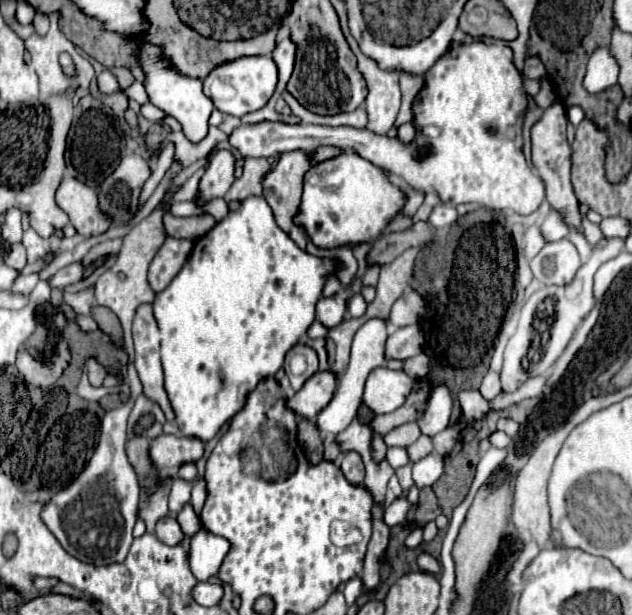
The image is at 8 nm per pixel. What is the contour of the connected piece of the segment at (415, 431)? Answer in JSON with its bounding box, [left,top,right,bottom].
[383,422,421,448]

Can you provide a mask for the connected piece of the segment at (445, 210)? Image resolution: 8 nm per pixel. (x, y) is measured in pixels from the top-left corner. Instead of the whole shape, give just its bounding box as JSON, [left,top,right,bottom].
[429,206,457,232]

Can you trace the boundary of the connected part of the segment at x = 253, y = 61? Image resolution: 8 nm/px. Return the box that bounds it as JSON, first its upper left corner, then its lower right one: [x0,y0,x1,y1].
[203,56,277,118]

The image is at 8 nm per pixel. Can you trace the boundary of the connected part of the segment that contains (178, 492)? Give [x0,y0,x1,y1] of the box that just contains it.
[169,478,193,514]

